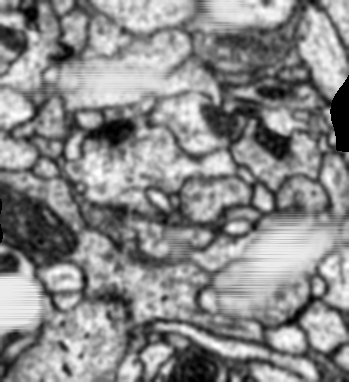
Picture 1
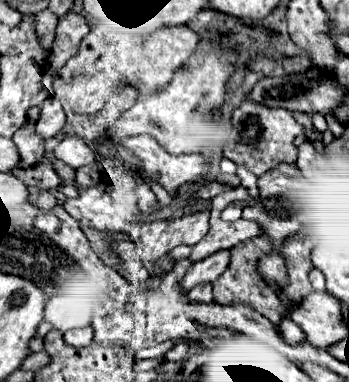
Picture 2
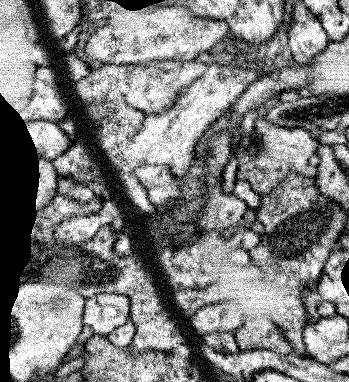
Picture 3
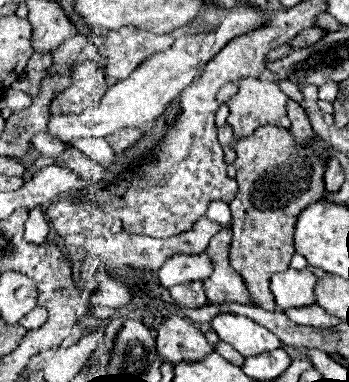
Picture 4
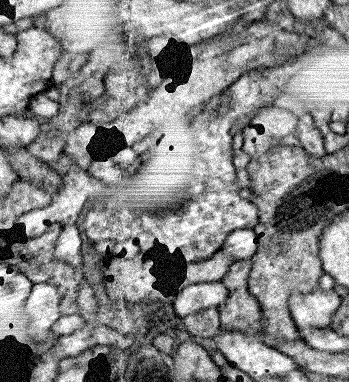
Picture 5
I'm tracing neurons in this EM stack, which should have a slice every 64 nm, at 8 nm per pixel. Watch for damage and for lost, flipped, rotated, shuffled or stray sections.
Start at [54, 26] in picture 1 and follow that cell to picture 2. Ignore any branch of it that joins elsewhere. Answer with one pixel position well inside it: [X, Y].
[47, 25]

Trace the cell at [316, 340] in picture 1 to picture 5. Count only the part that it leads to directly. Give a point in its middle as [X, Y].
[310, 309]

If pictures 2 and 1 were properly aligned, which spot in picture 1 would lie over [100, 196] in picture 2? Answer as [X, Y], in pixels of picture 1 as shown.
[98, 159]

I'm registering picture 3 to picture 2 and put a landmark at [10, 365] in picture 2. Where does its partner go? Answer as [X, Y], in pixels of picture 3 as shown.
[58, 368]

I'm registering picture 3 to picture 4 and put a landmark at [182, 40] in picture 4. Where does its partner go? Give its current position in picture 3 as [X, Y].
[214, 63]

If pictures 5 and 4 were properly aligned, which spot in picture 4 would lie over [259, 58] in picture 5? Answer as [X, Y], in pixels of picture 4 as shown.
[244, 26]

